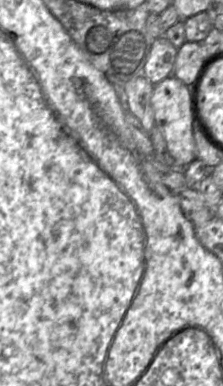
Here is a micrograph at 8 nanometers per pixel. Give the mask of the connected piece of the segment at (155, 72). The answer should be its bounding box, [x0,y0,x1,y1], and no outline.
[143,36,178,85]

